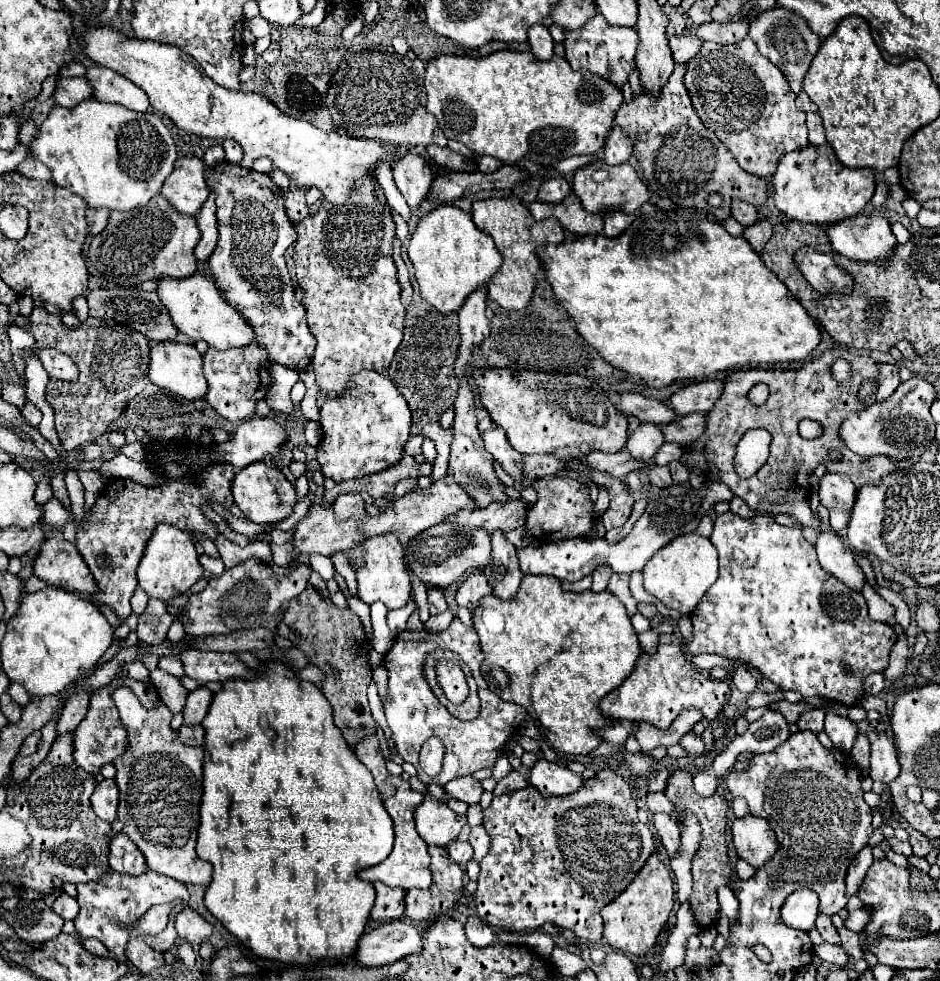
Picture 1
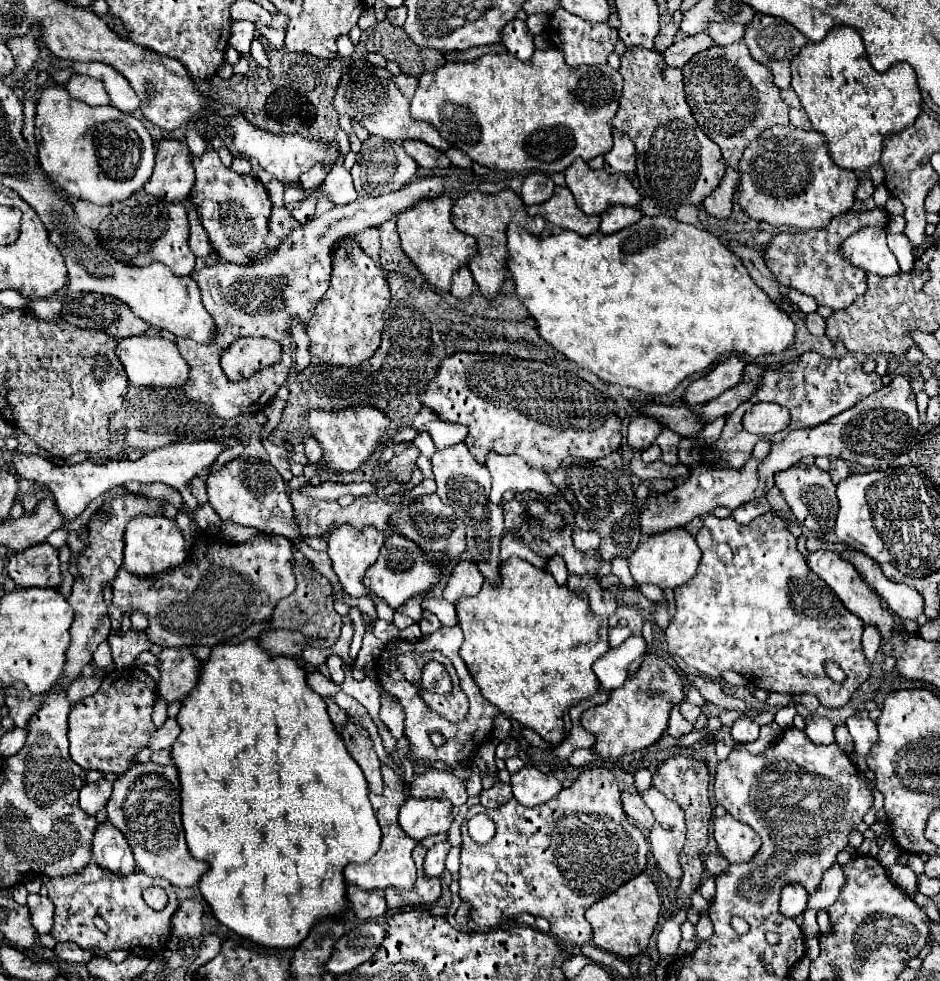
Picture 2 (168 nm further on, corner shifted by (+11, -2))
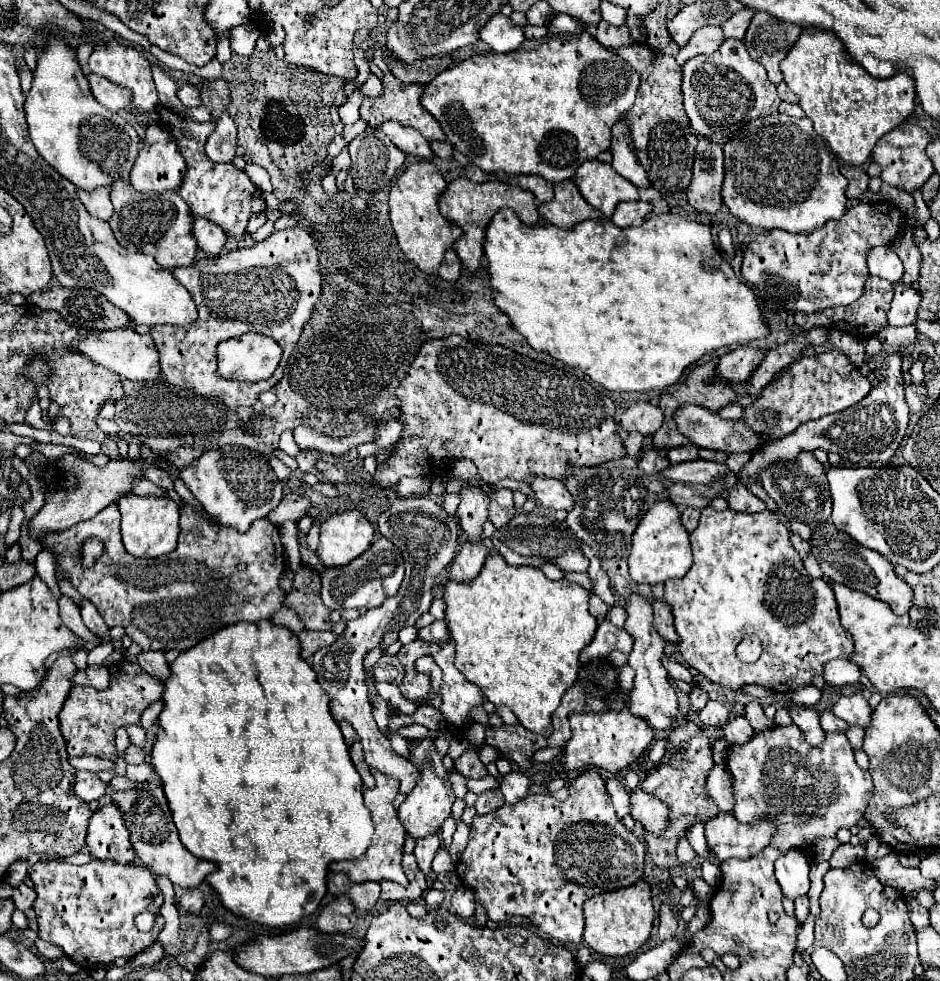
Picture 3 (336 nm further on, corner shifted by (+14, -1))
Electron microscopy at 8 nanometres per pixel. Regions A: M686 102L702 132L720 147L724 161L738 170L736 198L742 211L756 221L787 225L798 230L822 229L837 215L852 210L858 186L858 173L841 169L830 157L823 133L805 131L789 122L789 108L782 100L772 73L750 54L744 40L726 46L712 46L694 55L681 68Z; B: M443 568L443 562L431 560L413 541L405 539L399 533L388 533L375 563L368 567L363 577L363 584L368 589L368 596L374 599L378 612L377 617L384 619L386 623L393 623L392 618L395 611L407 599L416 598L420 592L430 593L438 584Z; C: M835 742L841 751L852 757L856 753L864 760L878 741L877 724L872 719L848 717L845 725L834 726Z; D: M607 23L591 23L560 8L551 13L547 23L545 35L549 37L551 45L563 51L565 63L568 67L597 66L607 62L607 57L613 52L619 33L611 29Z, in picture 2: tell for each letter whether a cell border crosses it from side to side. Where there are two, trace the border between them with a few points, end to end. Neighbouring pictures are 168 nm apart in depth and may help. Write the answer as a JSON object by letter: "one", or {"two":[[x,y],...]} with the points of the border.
{"A":{"two":[[788,121],[786,124],[772,125],[762,130],[743,149],[738,160],[737,169]]},"B":{"two":[[374,599],[376,597],[380,599],[395,610]]},"C":{"two":[[845,723],[853,741],[855,752]]},"D":"one"}

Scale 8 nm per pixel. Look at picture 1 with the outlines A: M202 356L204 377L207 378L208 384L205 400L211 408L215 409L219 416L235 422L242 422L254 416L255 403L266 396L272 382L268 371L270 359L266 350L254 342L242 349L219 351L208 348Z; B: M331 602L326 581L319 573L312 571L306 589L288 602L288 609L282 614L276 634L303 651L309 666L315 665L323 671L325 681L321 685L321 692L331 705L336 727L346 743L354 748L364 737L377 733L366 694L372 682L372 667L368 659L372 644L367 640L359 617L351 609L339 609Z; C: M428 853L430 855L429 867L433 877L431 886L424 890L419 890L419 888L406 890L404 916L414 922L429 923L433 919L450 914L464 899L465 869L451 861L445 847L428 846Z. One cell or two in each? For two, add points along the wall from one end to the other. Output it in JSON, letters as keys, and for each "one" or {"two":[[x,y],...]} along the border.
{"A":"one","B":"one","C":"one"}

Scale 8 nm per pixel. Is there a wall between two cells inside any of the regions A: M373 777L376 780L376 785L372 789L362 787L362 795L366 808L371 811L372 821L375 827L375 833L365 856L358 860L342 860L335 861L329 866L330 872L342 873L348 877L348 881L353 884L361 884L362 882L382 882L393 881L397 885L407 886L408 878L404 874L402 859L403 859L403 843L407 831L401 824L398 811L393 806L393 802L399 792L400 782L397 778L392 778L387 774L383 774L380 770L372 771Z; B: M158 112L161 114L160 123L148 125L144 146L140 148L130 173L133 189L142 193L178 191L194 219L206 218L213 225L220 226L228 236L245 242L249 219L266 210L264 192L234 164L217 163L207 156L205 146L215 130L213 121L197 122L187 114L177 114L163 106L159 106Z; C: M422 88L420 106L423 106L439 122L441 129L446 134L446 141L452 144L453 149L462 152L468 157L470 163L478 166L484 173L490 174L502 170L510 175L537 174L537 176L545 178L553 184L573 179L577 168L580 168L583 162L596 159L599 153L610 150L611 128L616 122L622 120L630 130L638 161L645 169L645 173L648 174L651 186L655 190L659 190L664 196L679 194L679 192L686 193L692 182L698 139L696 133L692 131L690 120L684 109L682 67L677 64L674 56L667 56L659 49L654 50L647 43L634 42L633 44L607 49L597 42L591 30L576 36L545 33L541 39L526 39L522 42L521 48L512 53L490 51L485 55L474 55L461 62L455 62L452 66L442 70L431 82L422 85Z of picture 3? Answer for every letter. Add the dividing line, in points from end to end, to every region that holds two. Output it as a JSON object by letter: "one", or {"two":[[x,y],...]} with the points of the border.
{"A":"one","B":{"two":[[159,123],[176,140],[182,158],[186,163],[186,171],[178,190]]},"C":{"two":[[611,50],[621,57],[639,77],[634,101],[620,117],[621,119]]}}

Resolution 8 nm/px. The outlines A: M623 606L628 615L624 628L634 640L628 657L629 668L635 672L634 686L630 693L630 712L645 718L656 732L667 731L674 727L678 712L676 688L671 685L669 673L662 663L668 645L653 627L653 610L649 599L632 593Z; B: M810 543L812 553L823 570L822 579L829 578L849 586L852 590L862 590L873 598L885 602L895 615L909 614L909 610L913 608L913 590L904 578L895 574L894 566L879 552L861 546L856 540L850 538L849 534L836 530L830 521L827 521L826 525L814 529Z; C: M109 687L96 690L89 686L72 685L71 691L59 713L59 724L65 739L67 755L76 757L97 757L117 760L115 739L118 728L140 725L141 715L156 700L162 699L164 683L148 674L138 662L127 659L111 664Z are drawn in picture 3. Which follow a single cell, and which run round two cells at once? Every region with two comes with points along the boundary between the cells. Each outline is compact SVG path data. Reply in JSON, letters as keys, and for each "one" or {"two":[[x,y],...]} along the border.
{"A":"one","B":"one","C":"one"}

